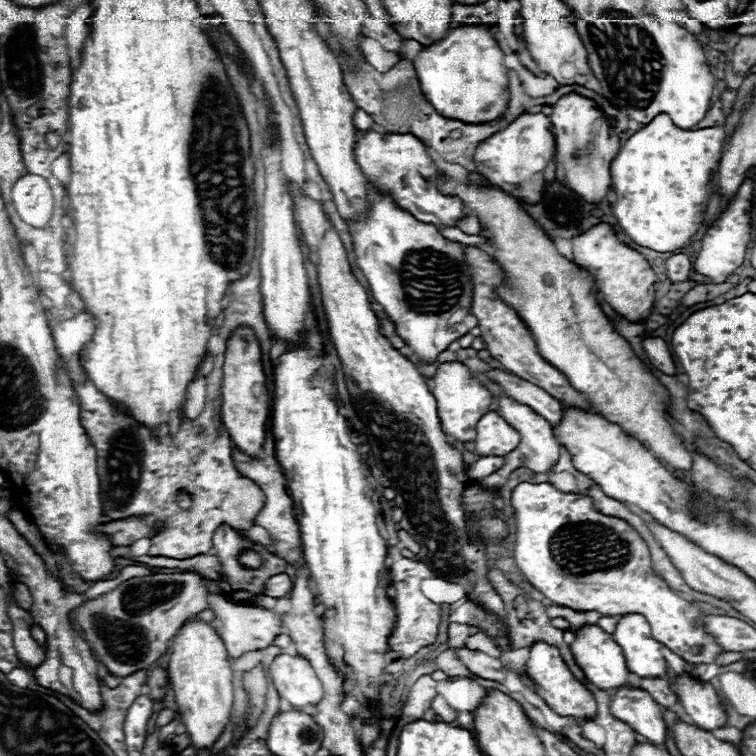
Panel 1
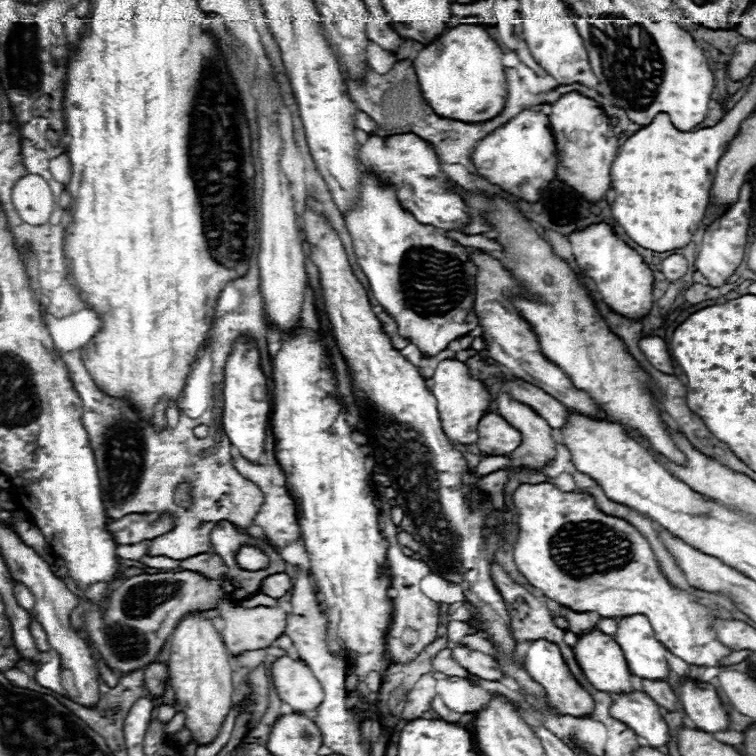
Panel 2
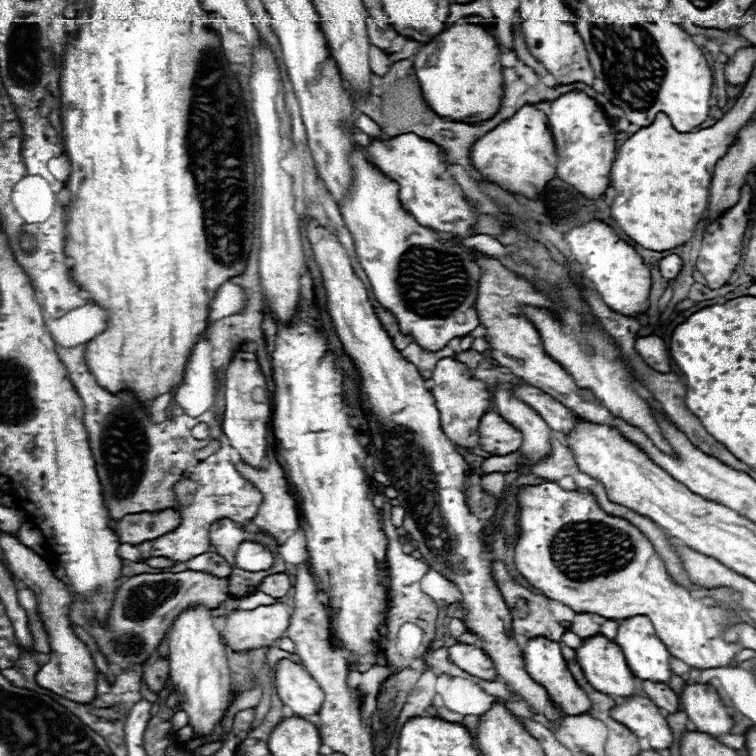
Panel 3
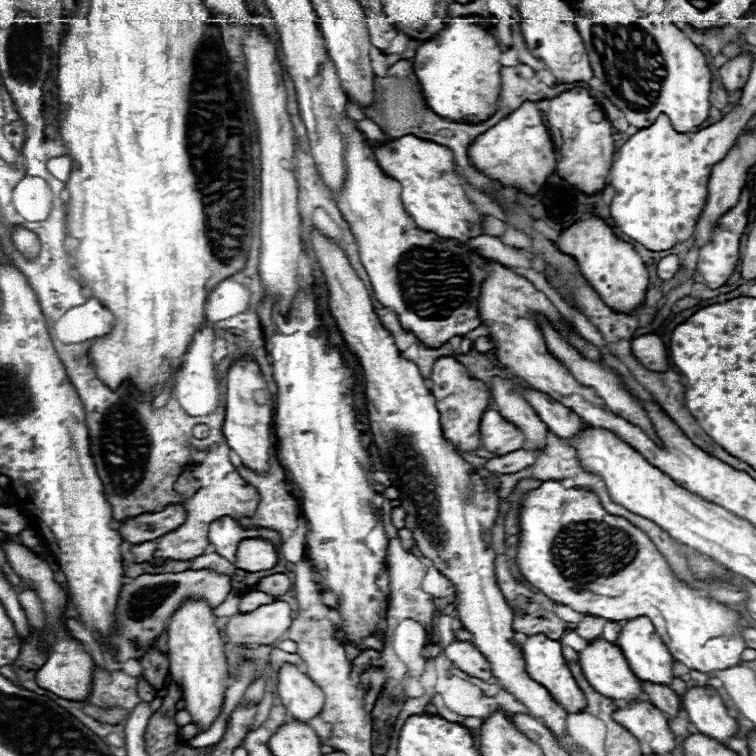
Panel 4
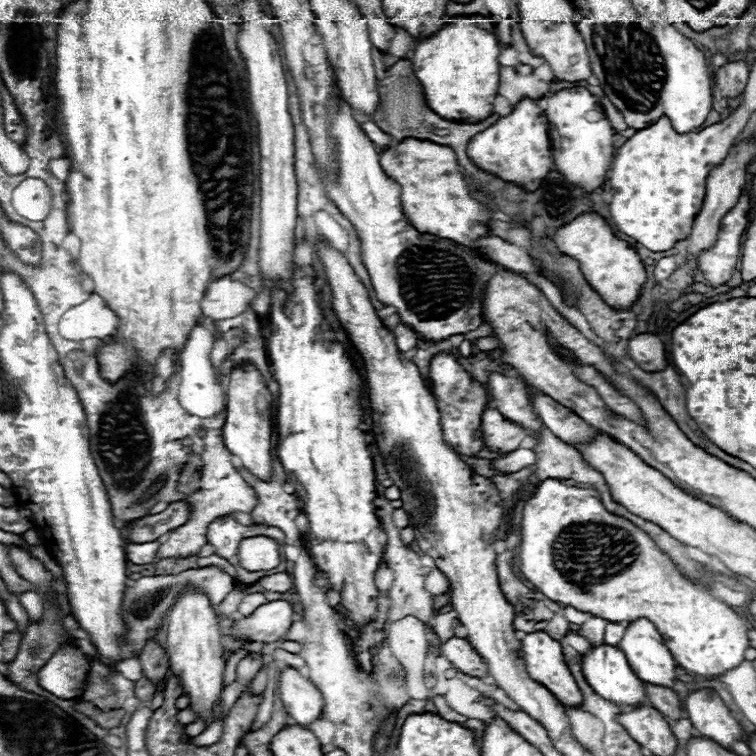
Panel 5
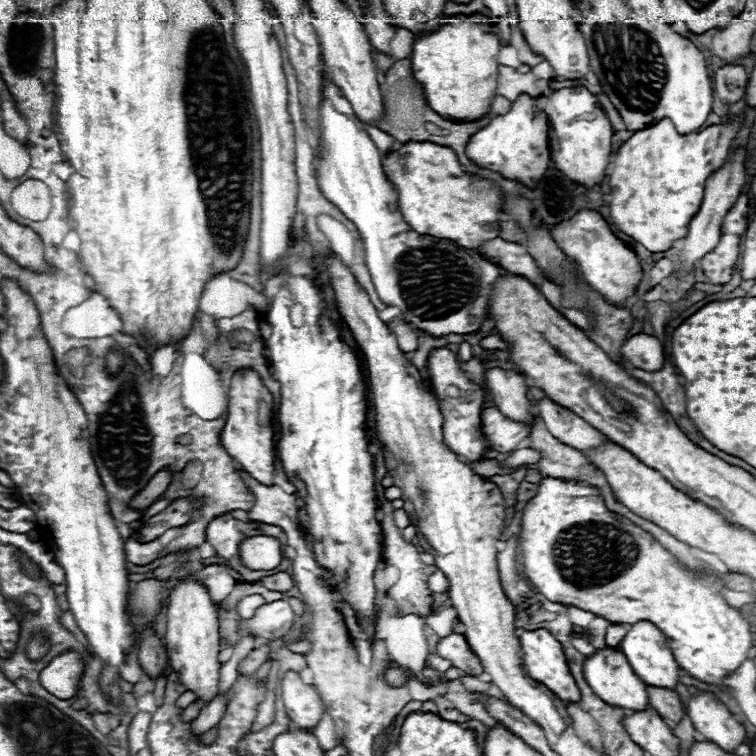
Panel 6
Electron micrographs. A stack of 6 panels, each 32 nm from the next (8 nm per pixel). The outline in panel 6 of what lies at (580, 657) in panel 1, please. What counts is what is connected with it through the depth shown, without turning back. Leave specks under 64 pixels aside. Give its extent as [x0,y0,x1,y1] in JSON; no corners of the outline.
[584,648,650,712]

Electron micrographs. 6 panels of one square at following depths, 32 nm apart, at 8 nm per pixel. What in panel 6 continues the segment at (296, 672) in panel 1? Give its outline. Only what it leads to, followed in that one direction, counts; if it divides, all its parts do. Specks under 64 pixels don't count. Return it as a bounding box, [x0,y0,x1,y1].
[280,672,324,730]

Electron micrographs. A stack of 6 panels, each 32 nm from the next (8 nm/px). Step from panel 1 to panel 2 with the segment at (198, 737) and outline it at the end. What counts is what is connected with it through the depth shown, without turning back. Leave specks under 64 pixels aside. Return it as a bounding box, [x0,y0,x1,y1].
[168,610,232,744]

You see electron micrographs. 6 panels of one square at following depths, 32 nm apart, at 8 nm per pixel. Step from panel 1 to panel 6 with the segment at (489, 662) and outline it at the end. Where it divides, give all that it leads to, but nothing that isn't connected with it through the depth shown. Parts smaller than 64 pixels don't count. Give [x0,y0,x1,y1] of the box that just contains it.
[436,632,482,676]

